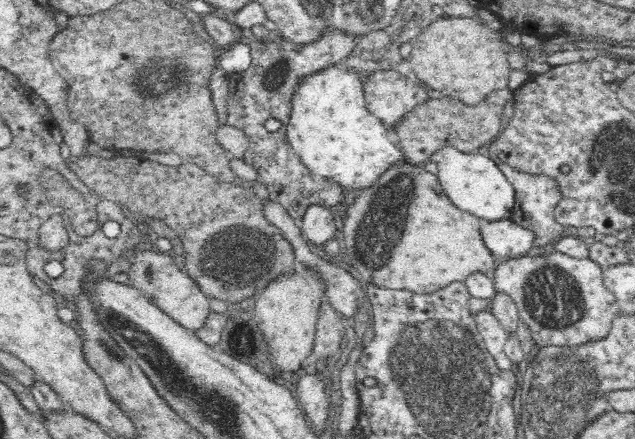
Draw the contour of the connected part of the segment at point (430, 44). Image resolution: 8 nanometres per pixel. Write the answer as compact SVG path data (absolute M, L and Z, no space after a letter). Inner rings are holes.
M444 16L435 18L425 32L422 32L410 43L413 46L412 53L407 57L410 61L411 71L416 75L418 82L429 90L438 89L444 95L454 95L458 101L466 106L474 106L492 92L508 89L510 79L509 58L512 55L505 44L500 40L499 33L492 31L474 17Z

